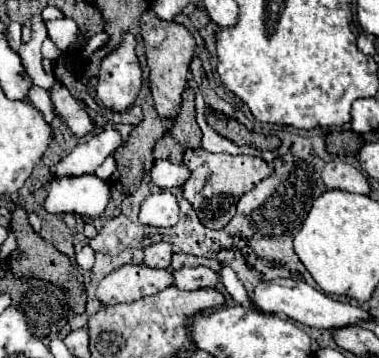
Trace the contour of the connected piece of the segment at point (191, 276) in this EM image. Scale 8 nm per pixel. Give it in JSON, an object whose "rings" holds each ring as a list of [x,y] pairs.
{"rings":[[[205,266],[171,270],[171,274],[175,278],[175,286],[181,290],[197,290],[197,288],[207,288],[207,286],[217,286],[217,282],[219,282],[219,274]]]}

